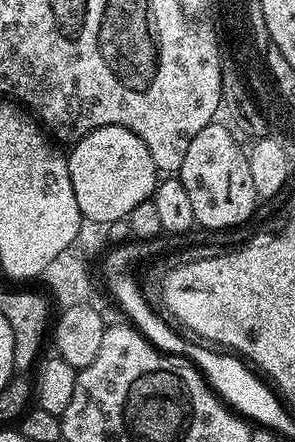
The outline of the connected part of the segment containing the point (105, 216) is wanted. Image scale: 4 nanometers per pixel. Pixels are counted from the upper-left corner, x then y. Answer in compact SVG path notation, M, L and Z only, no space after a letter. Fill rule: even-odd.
M105 126L85 134L85 138L76 140L67 156L69 178L73 182L73 194L77 194L77 206L80 217L92 225L97 223L111 224L114 220L125 219L133 210L133 206L141 206L141 202L152 199L157 183L157 169L149 150L145 150L145 142L137 138L129 130L121 126Z

